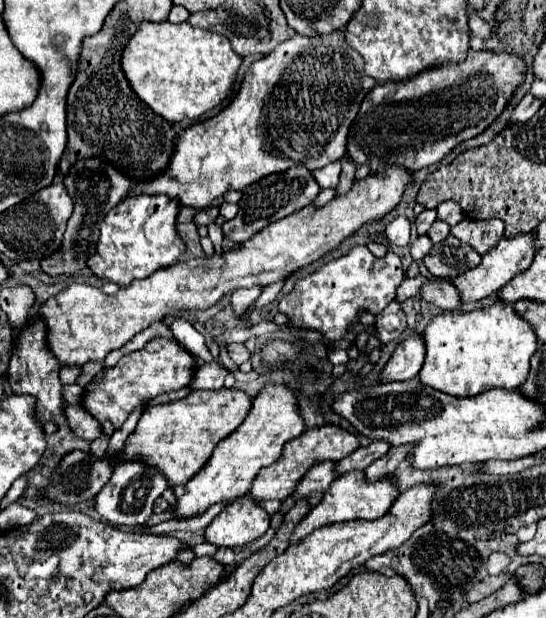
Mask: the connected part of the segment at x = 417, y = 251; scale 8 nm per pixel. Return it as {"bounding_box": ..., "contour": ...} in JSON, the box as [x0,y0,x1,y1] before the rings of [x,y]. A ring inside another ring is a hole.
{"bounding_box":[411,236,431,260],"contour":[[[419,236],[419,240],[415,240],[415,244],[411,246],[411,256],[413,260],[421,260],[427,254],[427,244],[431,244],[429,240],[425,240],[427,236]],[[423,238],[423,240],[421,240]]]}

